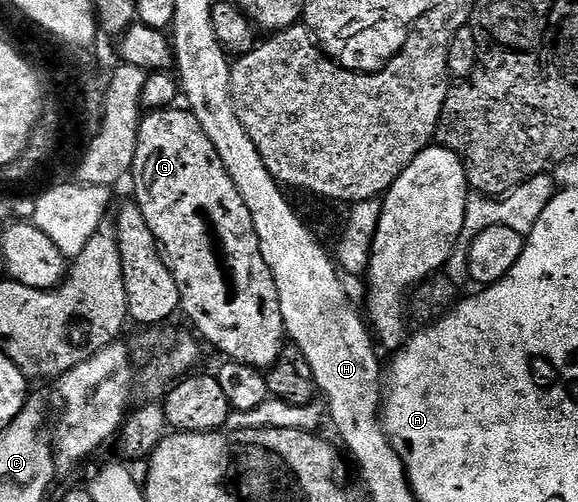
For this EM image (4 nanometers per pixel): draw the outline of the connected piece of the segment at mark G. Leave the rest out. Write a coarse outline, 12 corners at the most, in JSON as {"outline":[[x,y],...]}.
{"outline":[[143,115],[133,199],[197,335],[287,339],[252,214],[194,115]]}

